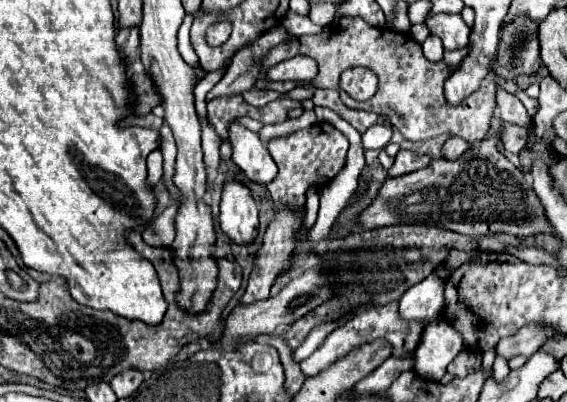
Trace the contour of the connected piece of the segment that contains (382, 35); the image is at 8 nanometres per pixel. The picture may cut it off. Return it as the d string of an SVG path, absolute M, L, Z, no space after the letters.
M339 19L327 25L321 35L291 37L289 43L275 47L273 55L275 53L303 53L313 57L319 63L319 75L313 85L323 89L339 89L339 71L355 65L371 69L379 77L377 93L367 101L351 101L351 95L341 91L341 101L351 109L387 115L391 125L409 141L423 141L441 133L451 133L473 145L484 139L491 129L497 91L493 77L481 83L481 91L469 95L469 99L457 107L449 107L443 97L443 83L447 75L451 75L451 69L443 61L433 63L425 59L421 45L407 33L397 33L385 27L369 27L363 19Z

